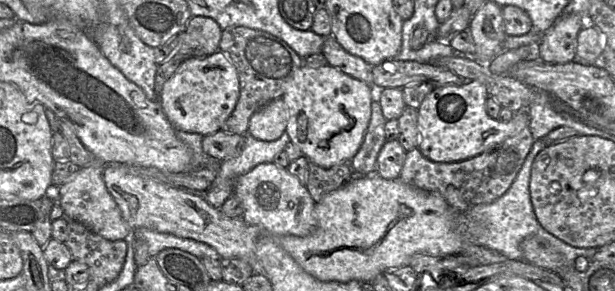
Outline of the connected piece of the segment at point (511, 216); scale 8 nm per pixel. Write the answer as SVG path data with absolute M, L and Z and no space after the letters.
M535 140L514 182L500 198L490 204L470 206L464 213L453 211L455 221L455 233L464 242L485 246L494 249L511 260L522 259L521 242L529 236L542 236L559 252L563 253L567 260L574 261L578 256L590 259L598 248L573 247L547 232L537 221L530 199L529 183L532 163L537 154L548 146L548 142Z

